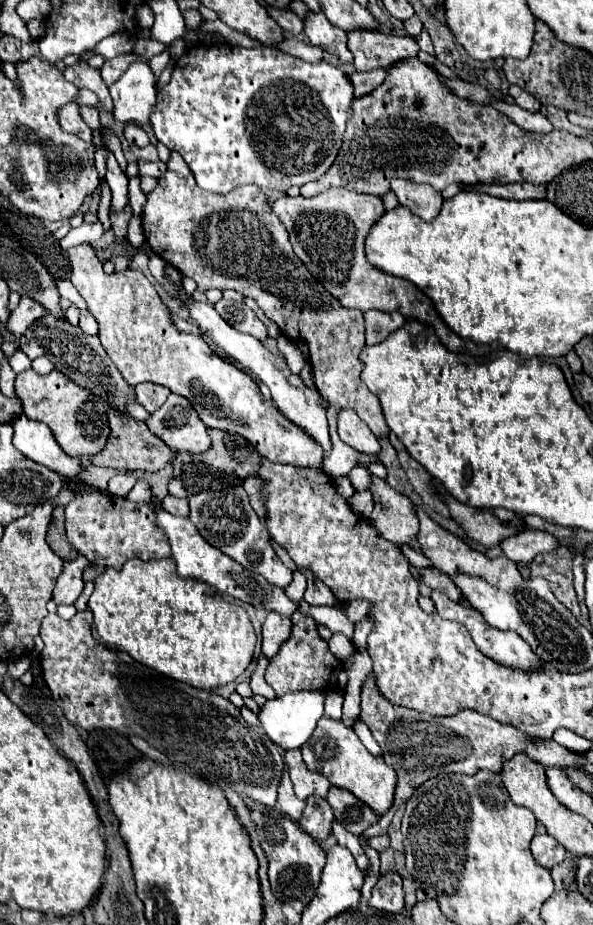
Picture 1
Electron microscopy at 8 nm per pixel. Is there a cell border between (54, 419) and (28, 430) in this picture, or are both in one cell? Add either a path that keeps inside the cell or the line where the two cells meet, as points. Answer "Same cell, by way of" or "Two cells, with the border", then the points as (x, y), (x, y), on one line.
Two cells, with the border (23, 414), (27, 415), (29, 419), (45, 423), (51, 429), (57, 443), (59, 443), (61, 449), (67, 455), (77, 456), (86, 460)

